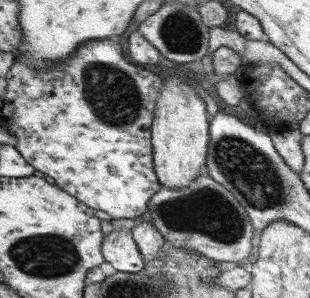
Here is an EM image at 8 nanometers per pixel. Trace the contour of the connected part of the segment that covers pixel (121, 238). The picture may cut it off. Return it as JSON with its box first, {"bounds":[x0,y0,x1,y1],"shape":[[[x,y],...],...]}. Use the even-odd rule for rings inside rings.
{"bounds":[102,230,146,272],"shape":[[[115,230],[102,243],[102,253],[106,262],[117,272],[140,272],[144,270],[146,259],[141,255],[130,232]]]}

